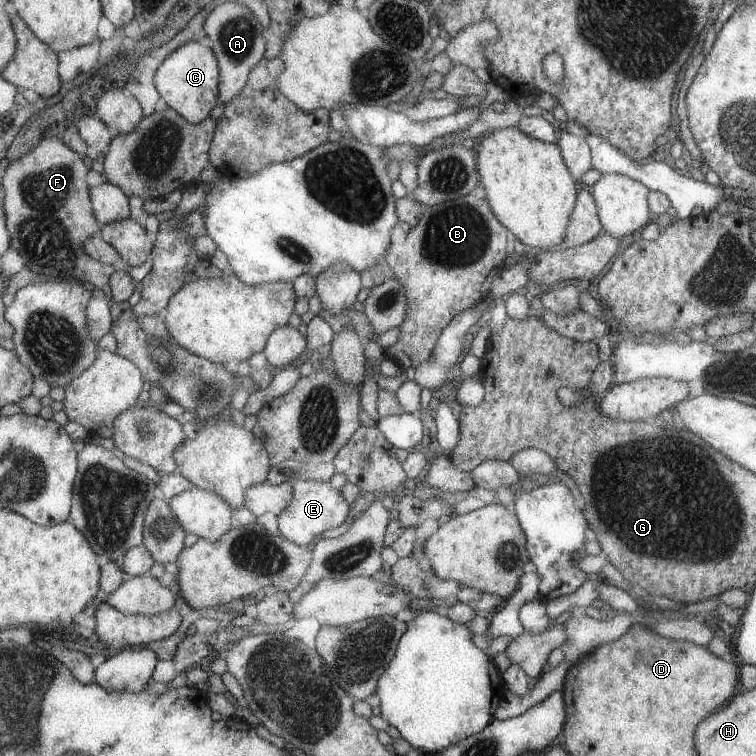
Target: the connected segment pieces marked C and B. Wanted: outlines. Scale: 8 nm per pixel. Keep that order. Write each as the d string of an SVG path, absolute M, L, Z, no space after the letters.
M189 41L164 58L152 82L156 83L156 89L169 108L177 111L177 114L190 123L198 123L209 115L209 111L215 106L213 102L218 97L217 84L220 82L217 82L217 63L216 55L209 47Z
M469 192L465 196L424 208L419 222L410 228L403 241L389 245L384 262L405 289L406 307L403 322L399 325L399 336L394 344L385 349L385 356L393 359L402 372L428 361L444 326L457 313L487 296L489 287L493 285L492 280L505 269L505 236L507 230L492 213L488 201Z

